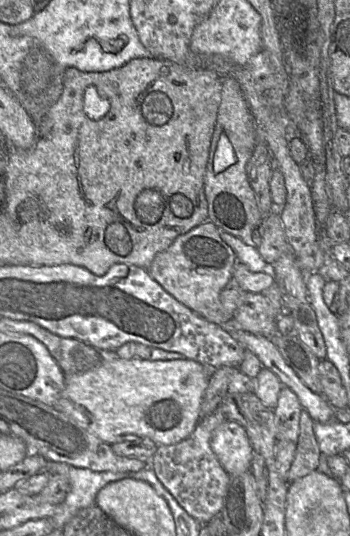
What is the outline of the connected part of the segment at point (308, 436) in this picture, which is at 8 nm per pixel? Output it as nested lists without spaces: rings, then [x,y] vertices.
[[[302,409],[296,452],[286,476],[288,483],[317,470],[321,452],[314,435],[313,422],[308,412]]]

